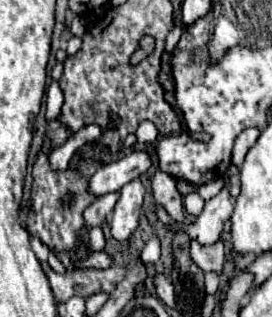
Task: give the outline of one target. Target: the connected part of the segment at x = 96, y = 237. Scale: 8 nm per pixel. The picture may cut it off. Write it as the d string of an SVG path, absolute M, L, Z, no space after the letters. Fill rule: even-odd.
M93 226L93 228L89 230L89 250L99 252L99 250L103 250L103 246L105 246L103 230L101 230L101 226Z

